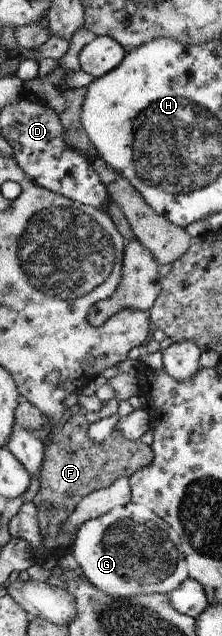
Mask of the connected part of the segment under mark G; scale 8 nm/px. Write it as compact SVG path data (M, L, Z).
M129 502L113 508L109 513L82 523L75 531L71 554L83 576L101 591L117 598L130 598L139 594L171 594L187 579L187 559L182 550L180 534L156 512L145 506Z

